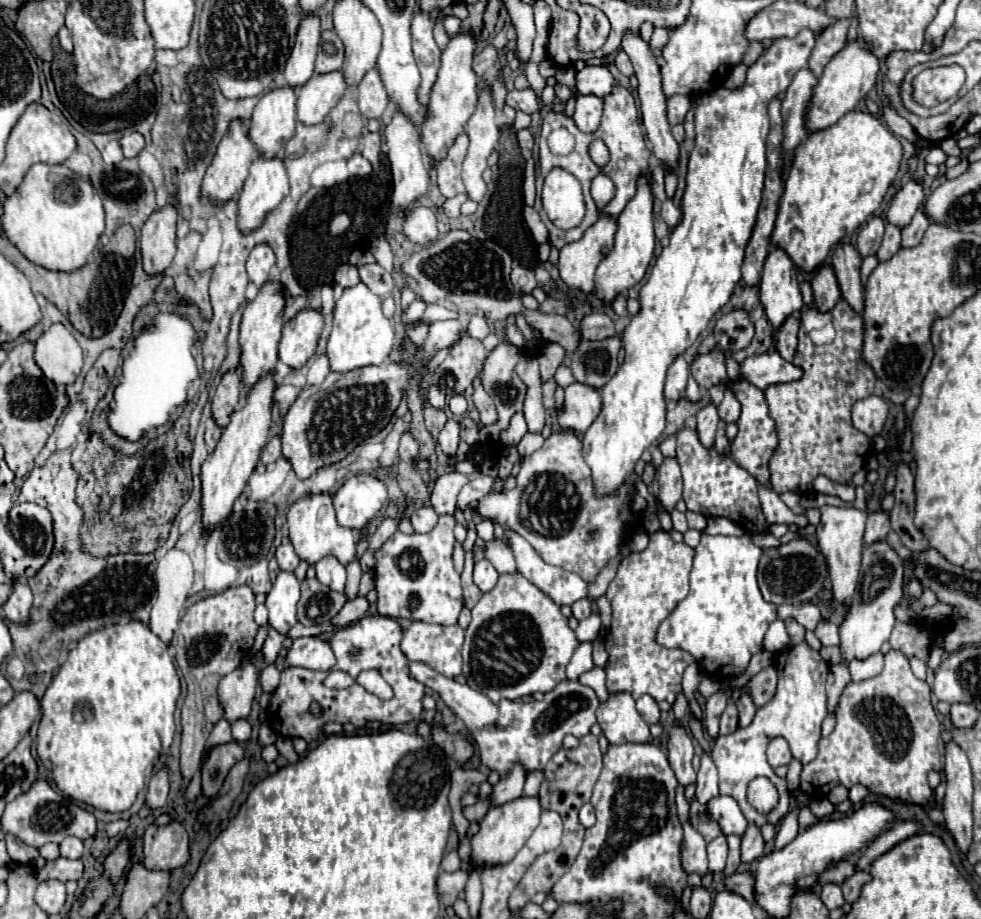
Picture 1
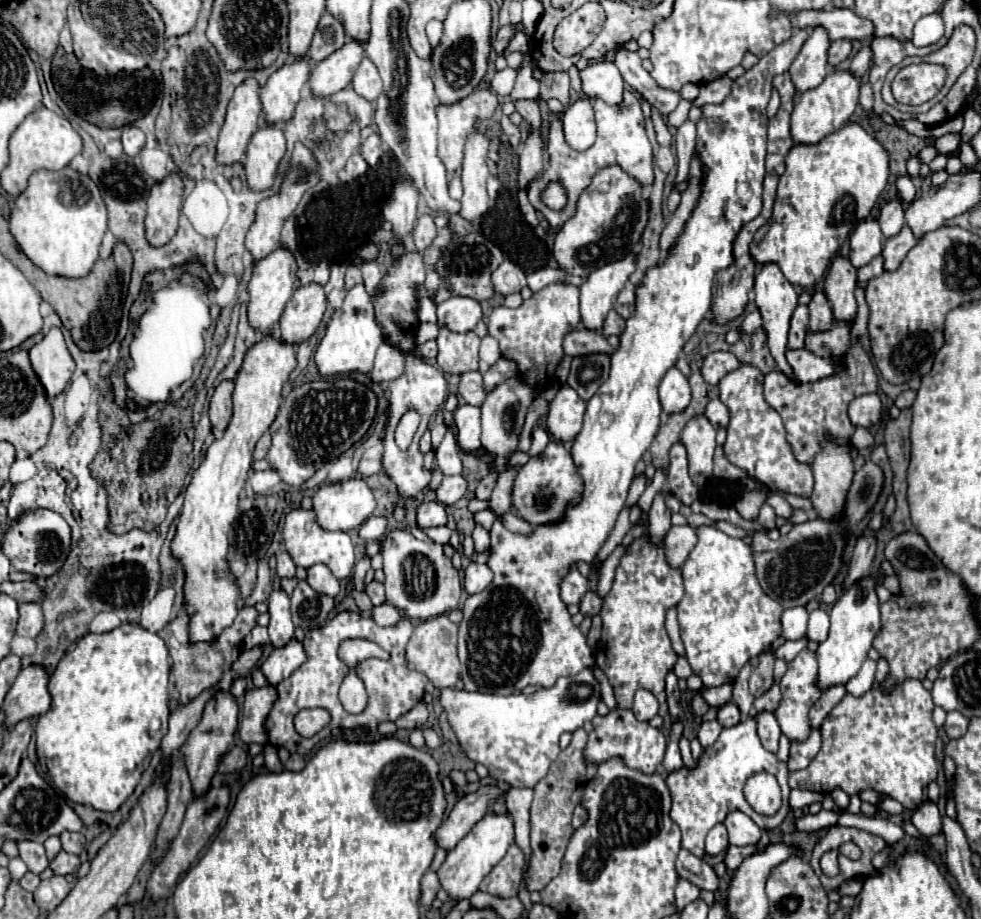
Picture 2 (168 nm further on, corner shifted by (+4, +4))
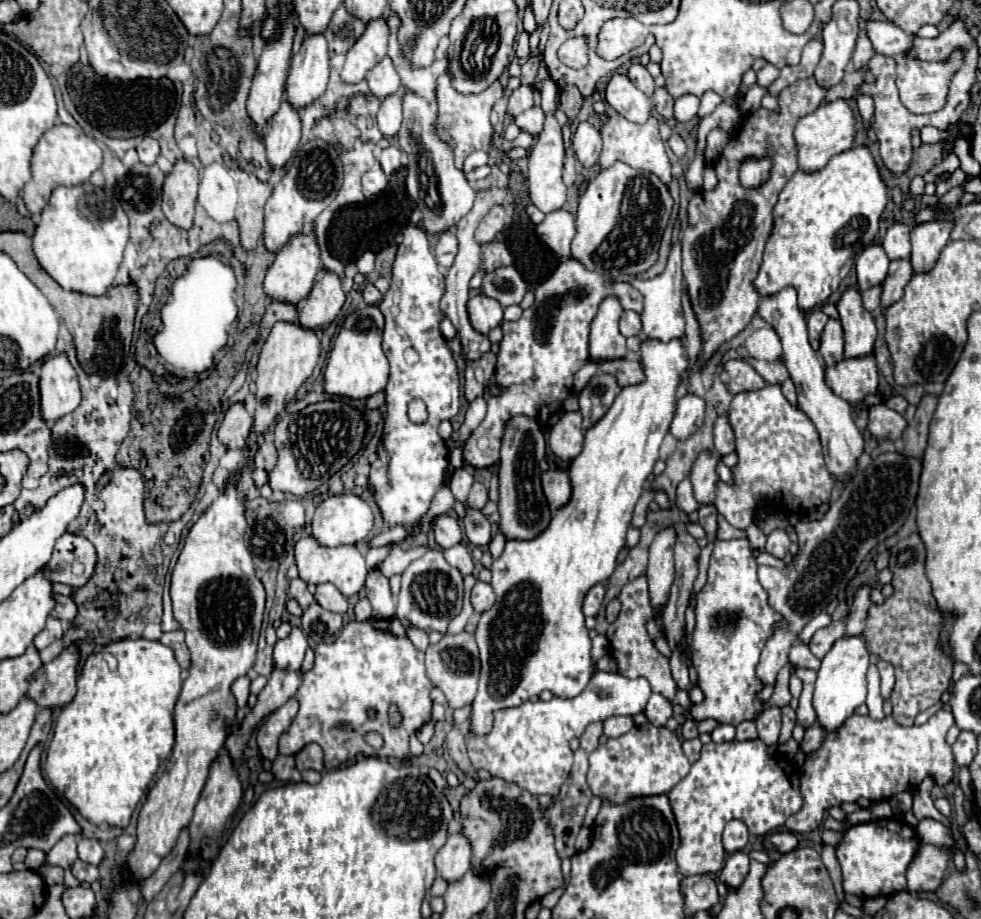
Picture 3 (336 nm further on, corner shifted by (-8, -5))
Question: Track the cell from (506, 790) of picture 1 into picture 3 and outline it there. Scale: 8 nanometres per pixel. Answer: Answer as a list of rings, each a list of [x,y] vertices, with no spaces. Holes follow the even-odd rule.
[[[460,832],[448,836],[436,854],[436,872],[440,872],[446,882],[456,882],[470,870],[470,854],[470,842]]]

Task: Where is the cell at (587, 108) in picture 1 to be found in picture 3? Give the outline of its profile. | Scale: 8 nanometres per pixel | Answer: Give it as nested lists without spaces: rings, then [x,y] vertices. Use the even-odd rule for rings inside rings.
[[[580,122],[576,132],[574,132],[574,138],[572,138],[572,148],[574,148],[576,158],[580,160],[580,164],[584,168],[594,166],[598,162],[598,156],[602,150],[600,132],[592,124]]]

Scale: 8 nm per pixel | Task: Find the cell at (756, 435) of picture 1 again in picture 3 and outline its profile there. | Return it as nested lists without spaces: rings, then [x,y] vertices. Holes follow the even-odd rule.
[[[780,386],[736,394],[730,404],[728,420],[734,430],[738,462],[732,468],[732,484],[718,480],[718,496],[714,504],[732,526],[742,530],[748,528],[748,524],[760,514],[756,508],[776,508],[776,498],[778,508],[786,508],[786,502],[790,502],[792,506],[788,508],[794,508],[790,512],[796,518],[802,512],[830,502],[834,478],[826,470],[818,432],[810,418],[784,398]]]

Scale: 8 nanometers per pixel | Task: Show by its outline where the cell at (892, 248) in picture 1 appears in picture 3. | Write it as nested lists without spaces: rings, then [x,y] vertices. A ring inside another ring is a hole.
[[[874,286],[866,292],[862,292],[862,304],[866,306],[868,312],[874,312],[876,308],[880,308],[880,292],[882,292],[880,286]]]

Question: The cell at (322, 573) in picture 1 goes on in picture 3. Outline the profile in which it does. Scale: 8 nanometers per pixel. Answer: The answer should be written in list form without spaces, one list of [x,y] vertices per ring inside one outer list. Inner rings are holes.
[[[318,584],[316,592],[314,592],[314,600],[330,612],[338,612],[344,614],[348,610],[348,600],[336,590],[334,584]]]

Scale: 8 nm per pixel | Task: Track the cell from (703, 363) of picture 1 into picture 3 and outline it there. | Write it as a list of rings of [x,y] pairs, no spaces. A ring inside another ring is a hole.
[[[730,360],[726,362],[724,368],[730,374],[730,382],[728,382],[730,394],[738,394],[746,390],[760,390],[762,386],[766,386],[766,380],[746,360]]]

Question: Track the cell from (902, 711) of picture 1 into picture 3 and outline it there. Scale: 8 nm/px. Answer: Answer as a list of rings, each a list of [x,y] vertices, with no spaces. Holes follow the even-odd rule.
[[[938,710],[928,718],[922,726],[898,726],[892,718],[872,720],[870,716],[850,716],[836,732],[828,732],[822,746],[806,756],[806,762],[800,768],[800,794],[802,794],[802,810],[786,820],[786,828],[792,832],[810,832],[822,824],[824,812],[830,806],[842,802],[856,802],[858,798],[868,798],[872,802],[880,802],[886,798],[896,796],[898,792],[912,792],[928,774],[936,778],[938,784],[946,784],[952,780],[954,774],[954,760],[952,748],[946,744],[946,732],[954,724],[954,716],[950,710]]]

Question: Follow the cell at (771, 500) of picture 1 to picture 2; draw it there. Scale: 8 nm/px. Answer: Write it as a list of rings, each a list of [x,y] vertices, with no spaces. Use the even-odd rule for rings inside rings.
[[[768,503],[762,505],[760,515],[758,515],[758,521],[760,521],[766,529],[774,529],[774,527],[776,527],[776,513],[774,513],[774,509],[772,509]]]

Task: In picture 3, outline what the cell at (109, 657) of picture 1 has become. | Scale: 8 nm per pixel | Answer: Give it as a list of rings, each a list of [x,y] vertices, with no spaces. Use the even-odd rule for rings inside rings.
[[[124,638],[120,642],[112,642],[108,644],[102,652],[96,652],[92,656],[88,656],[84,668],[82,668],[82,674],[78,678],[78,692],[74,696],[74,700],[70,704],[66,704],[56,720],[56,728],[54,728],[54,738],[50,742],[50,748],[48,748],[48,756],[46,756],[46,766],[44,766],[44,772],[50,780],[50,784],[60,792],[64,794],[64,798],[78,808],[78,812],[92,824],[110,824],[110,826],[118,826],[118,828],[126,828],[130,824],[130,818],[132,818],[132,812],[134,808],[138,806],[138,802],[142,800],[142,796],[148,792],[148,784],[152,782],[158,766],[162,760],[166,760],[170,757],[174,743],[175,743],[175,730],[174,730],[174,718],[172,718],[172,712],[174,712],[174,704],[178,700],[178,694],[180,694],[180,688],[182,688],[182,676],[180,676],[180,666],[174,658],[174,652],[160,644],[160,642],[150,642],[150,640],[144,640],[144,638]],[[104,654],[112,654],[118,662],[118,666],[112,670],[108,668],[108,662],[104,658]]]

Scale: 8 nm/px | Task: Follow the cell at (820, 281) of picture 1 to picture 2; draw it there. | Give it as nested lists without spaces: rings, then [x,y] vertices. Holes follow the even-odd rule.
[[[816,291],[812,295],[808,309],[810,309],[810,331],[824,331],[830,327],[834,315],[824,291]]]

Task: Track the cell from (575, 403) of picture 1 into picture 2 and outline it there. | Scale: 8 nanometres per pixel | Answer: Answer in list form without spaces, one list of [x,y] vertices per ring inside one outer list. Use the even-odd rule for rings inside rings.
[[[562,385],[554,401],[550,403],[546,427],[550,435],[554,435],[554,439],[572,441],[582,429],[584,413],[586,413],[586,401],[582,401],[570,385]]]

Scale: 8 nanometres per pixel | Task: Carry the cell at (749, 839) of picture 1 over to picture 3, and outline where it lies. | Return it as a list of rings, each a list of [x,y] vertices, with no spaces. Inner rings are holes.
[[[734,852],[734,854],[728,856],[728,860],[726,860],[726,864],[724,864],[722,872],[720,872],[720,880],[722,880],[726,886],[730,886],[730,888],[738,888],[738,886],[744,882],[748,870],[750,870],[748,866],[750,866],[748,854],[744,854],[744,852]]]

